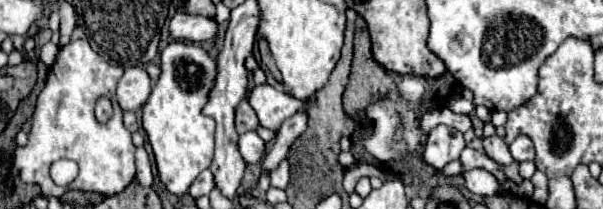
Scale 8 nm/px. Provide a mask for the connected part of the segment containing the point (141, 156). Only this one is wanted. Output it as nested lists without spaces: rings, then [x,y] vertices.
[[[143,147],[137,149],[135,153],[135,161],[137,161],[137,175],[135,179],[143,185],[143,187],[151,187],[153,185],[153,173],[151,173],[151,161],[149,155]]]

